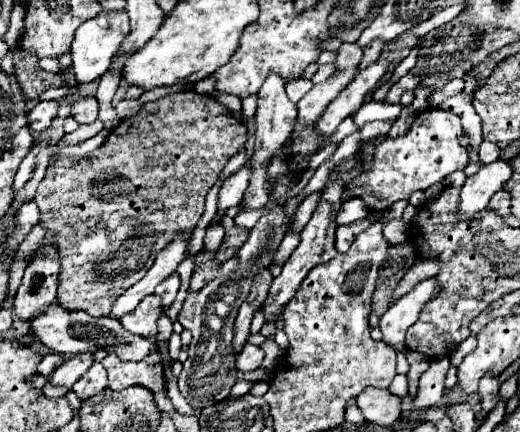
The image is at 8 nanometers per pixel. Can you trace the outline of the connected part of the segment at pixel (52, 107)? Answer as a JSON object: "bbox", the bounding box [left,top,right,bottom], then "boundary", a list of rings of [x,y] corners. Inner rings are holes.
{"bbox":[27,99,59,133],"boundary":[[[51,99],[51,101],[39,101],[33,107],[33,111],[29,111],[29,115],[27,115],[31,131],[41,133],[43,129],[47,129],[51,125],[51,121],[55,119],[57,111],[59,111],[59,103],[55,99]]]}

